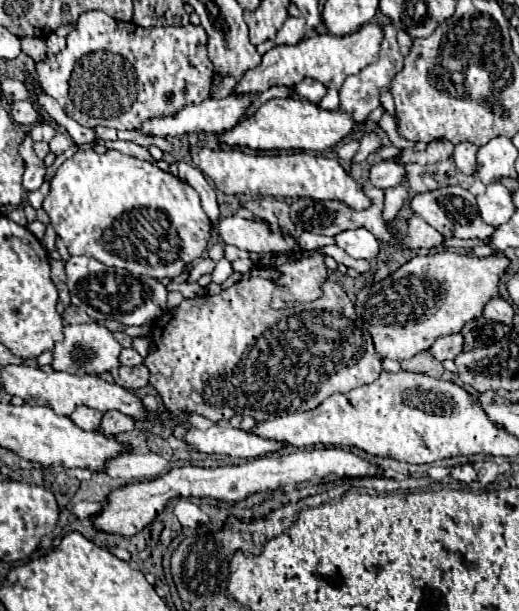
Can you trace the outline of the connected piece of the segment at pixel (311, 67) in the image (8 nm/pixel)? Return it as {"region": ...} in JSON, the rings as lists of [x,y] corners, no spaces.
{"region":[[[370,22],[346,36],[314,34],[310,38],[304,38],[296,46],[274,46],[270,52],[262,56],[262,64],[258,68],[248,70],[244,74],[244,78],[236,86],[236,92],[242,92],[242,94],[266,92],[270,86],[278,86],[278,84],[294,86],[294,84],[300,84],[304,78],[314,78],[322,82],[326,88],[340,90],[340,86],[348,76],[358,74],[364,66],[378,60],[380,44],[382,44],[382,28],[380,24]]]}

